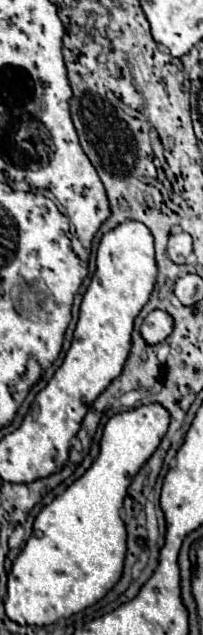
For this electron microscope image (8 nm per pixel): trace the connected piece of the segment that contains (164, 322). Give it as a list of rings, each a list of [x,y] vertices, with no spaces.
[[[151,311],[143,325],[141,325],[141,337],[145,339],[147,345],[157,345],[169,337],[173,331],[173,319],[165,311]]]

